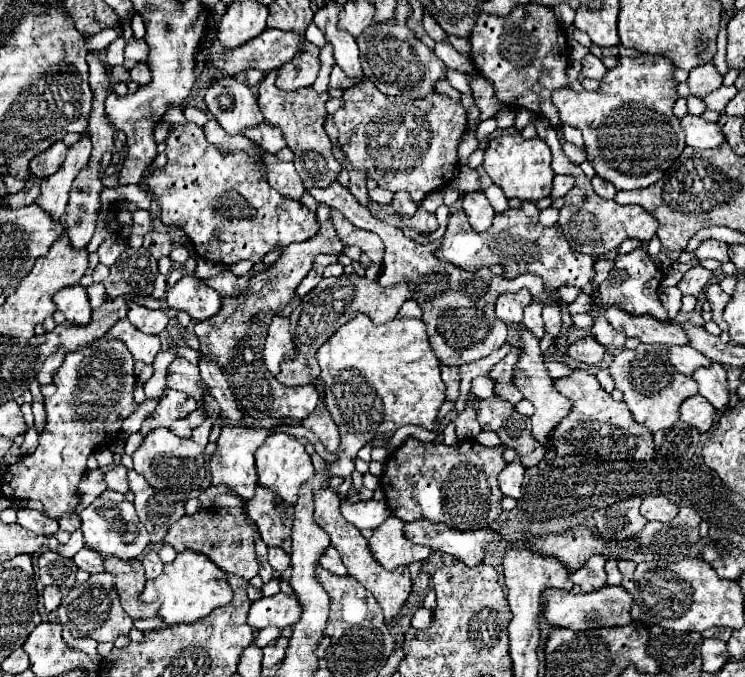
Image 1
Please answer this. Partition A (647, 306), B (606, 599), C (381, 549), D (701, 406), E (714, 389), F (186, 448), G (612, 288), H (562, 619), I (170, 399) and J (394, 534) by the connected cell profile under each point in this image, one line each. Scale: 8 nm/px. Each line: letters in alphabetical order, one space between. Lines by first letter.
A G
B H
C J
D
E
F
I

